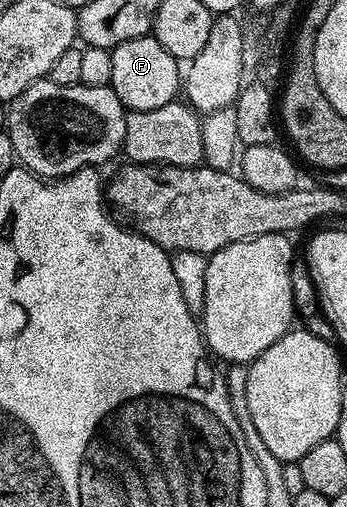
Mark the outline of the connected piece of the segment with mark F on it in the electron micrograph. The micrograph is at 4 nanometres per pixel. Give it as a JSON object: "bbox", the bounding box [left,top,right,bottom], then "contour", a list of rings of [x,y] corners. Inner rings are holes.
{"bbox":[109,35,180,111],"contour":[[[152,35],[128,39],[112,50],[112,79],[109,86],[130,111],[152,111],[175,100],[180,93],[180,65]]]}

